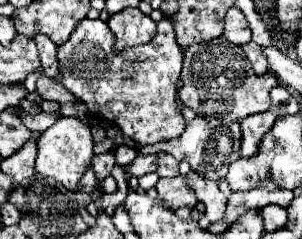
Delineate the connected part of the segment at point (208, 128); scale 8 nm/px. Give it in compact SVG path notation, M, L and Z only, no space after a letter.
M196 116L178 138L144 146L139 151L143 155L149 155L157 154L158 150L164 150L172 154L176 160L186 160L196 174L210 180L222 180L228 172L228 166L240 158L240 142L242 142L240 122L208 122Z

